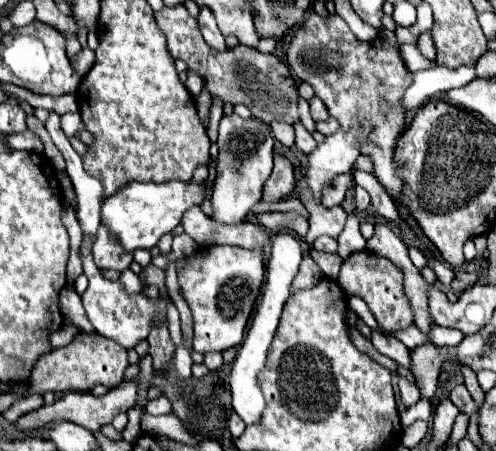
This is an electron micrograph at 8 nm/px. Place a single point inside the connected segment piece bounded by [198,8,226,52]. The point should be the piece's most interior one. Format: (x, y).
(210, 31)

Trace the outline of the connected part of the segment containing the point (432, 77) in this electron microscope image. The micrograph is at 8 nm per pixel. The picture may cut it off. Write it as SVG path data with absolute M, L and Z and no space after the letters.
M436 66L432 70L420 70L414 72L414 82L412 86L406 90L404 98L402 98L402 106L406 110L416 110L420 108L428 98L446 94L452 88L460 88L466 86L468 82L472 82L476 78L476 70L474 66L462 66L462 68L444 68L444 66Z

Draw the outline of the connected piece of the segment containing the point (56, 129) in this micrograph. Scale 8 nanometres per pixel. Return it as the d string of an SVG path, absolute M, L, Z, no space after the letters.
M50 110L48 120L46 120L46 130L52 136L54 144L58 146L58 150L62 152L64 160L66 160L66 172L72 180L72 186L76 190L78 196L78 220L82 226L84 234L96 234L98 226L100 226L100 206L102 206L102 184L98 182L98 178L90 176L84 170L82 158L78 156L78 152L70 146L68 138L64 136L62 128L60 128L60 116L56 112Z

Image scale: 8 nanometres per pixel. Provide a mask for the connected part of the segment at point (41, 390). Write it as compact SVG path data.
M80 332L68 346L56 348L50 354L44 354L30 376L28 394L46 394L46 392L90 392L96 384L118 386L122 382L124 370L128 368L126 350L114 340L102 338L98 334Z

